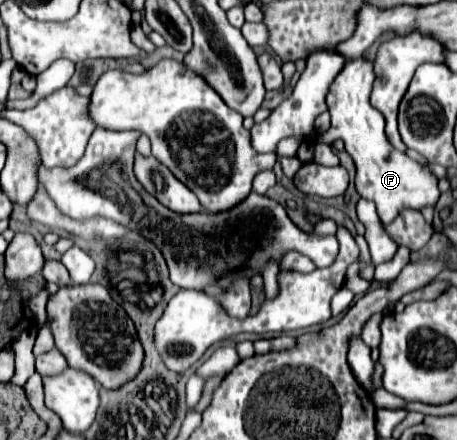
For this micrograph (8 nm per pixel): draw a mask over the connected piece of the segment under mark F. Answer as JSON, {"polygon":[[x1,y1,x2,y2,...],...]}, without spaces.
{"polygon":[[359,56,355,60,347,60,339,76,333,80,329,94,327,94,327,106,331,114,331,128,319,136,319,142,335,142,343,140,345,150,353,158,357,166,355,186,357,192,373,200,377,204,377,214,383,224,391,224,397,214,403,208,425,208,433,206,439,200,439,188,437,178,425,170,421,164,411,160,407,154,395,150,387,136,385,136,385,118,379,110,375,110,369,104,369,94,373,90,373,60,367,60,365,56]]}

